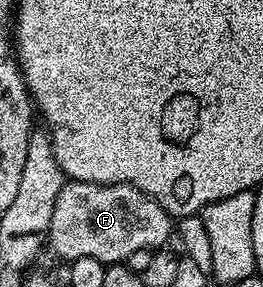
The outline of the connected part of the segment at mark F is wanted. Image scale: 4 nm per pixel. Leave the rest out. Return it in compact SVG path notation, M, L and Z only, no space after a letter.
M65 182L62 193L58 193L58 201L54 201L54 217L50 217L50 229L46 240L47 246L63 261L71 261L78 257L94 257L94 261L104 264L123 263L132 253L138 250L155 251L163 248L174 235L172 230L173 216L158 205L146 193L134 189L125 183L78 183Z

